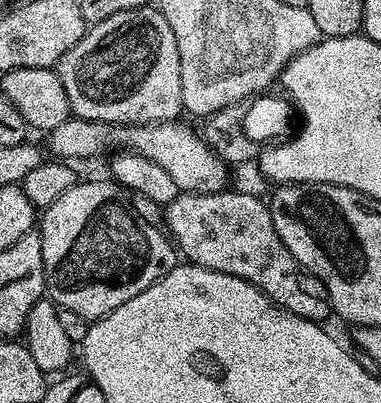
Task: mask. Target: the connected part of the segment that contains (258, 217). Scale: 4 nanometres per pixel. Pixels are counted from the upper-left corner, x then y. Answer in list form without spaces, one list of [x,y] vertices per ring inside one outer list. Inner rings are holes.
[[[225,188],[213,194],[177,193],[176,199],[163,207],[163,225],[170,235],[177,251],[184,254],[193,266],[210,268],[214,272],[226,272],[230,276],[238,276],[250,284],[254,284],[269,300],[282,310],[289,310],[294,316],[302,316],[311,322],[323,323],[324,318],[331,319],[332,302],[328,298],[326,288],[318,276],[298,264],[294,260],[294,252],[282,244],[282,236],[278,236],[278,228],[274,228],[272,212],[267,201],[255,198],[252,194],[239,194],[233,188]]]

